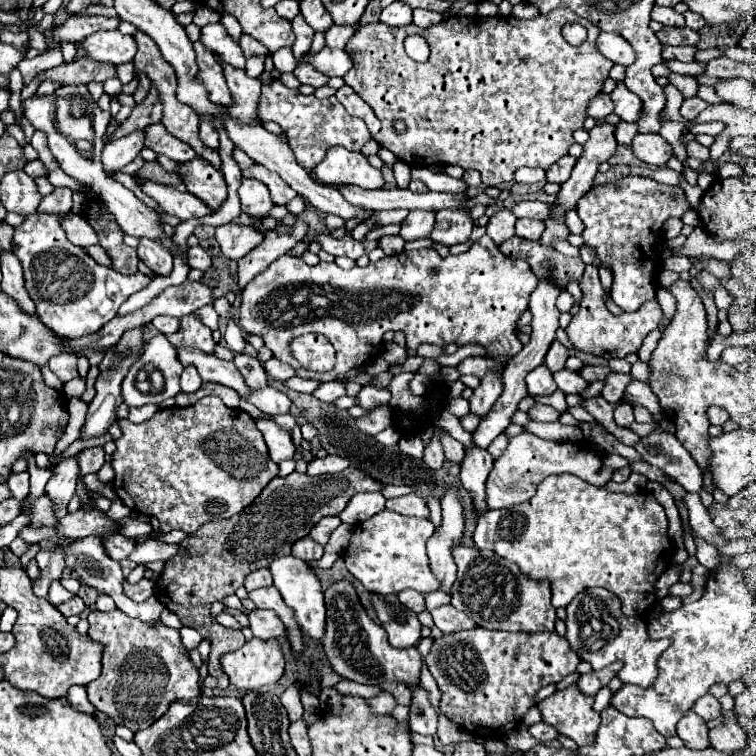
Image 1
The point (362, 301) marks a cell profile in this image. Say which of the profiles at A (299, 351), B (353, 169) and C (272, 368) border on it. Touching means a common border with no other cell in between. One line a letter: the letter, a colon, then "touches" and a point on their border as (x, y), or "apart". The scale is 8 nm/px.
A: touches (318, 333)
B: apart
C: touches (286, 363)

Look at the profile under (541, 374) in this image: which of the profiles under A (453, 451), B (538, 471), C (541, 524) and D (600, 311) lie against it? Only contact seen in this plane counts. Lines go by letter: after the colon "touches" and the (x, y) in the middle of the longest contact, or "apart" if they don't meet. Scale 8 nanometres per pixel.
A: apart
B: apart
C: apart
D: apart

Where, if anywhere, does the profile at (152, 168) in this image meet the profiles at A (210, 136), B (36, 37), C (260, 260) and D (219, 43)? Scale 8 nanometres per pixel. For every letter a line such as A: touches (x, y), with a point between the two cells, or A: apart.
A: apart
B: apart
C: apart
D: apart

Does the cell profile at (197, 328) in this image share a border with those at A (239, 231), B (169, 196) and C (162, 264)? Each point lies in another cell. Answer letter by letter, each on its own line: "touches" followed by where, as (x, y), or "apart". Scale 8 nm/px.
A: apart
B: apart
C: apart

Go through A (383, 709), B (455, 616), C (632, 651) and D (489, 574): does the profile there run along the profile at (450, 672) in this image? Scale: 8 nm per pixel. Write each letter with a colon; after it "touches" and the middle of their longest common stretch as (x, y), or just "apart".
A: apart
B: touches (460, 630)
C: touches (572, 648)
D: touches (515, 631)

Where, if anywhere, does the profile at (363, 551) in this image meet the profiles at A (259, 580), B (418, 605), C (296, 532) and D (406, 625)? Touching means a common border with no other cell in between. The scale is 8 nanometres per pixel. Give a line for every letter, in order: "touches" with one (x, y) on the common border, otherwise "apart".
A: apart
B: touches (412, 589)
C: apart
D: touches (383, 595)

